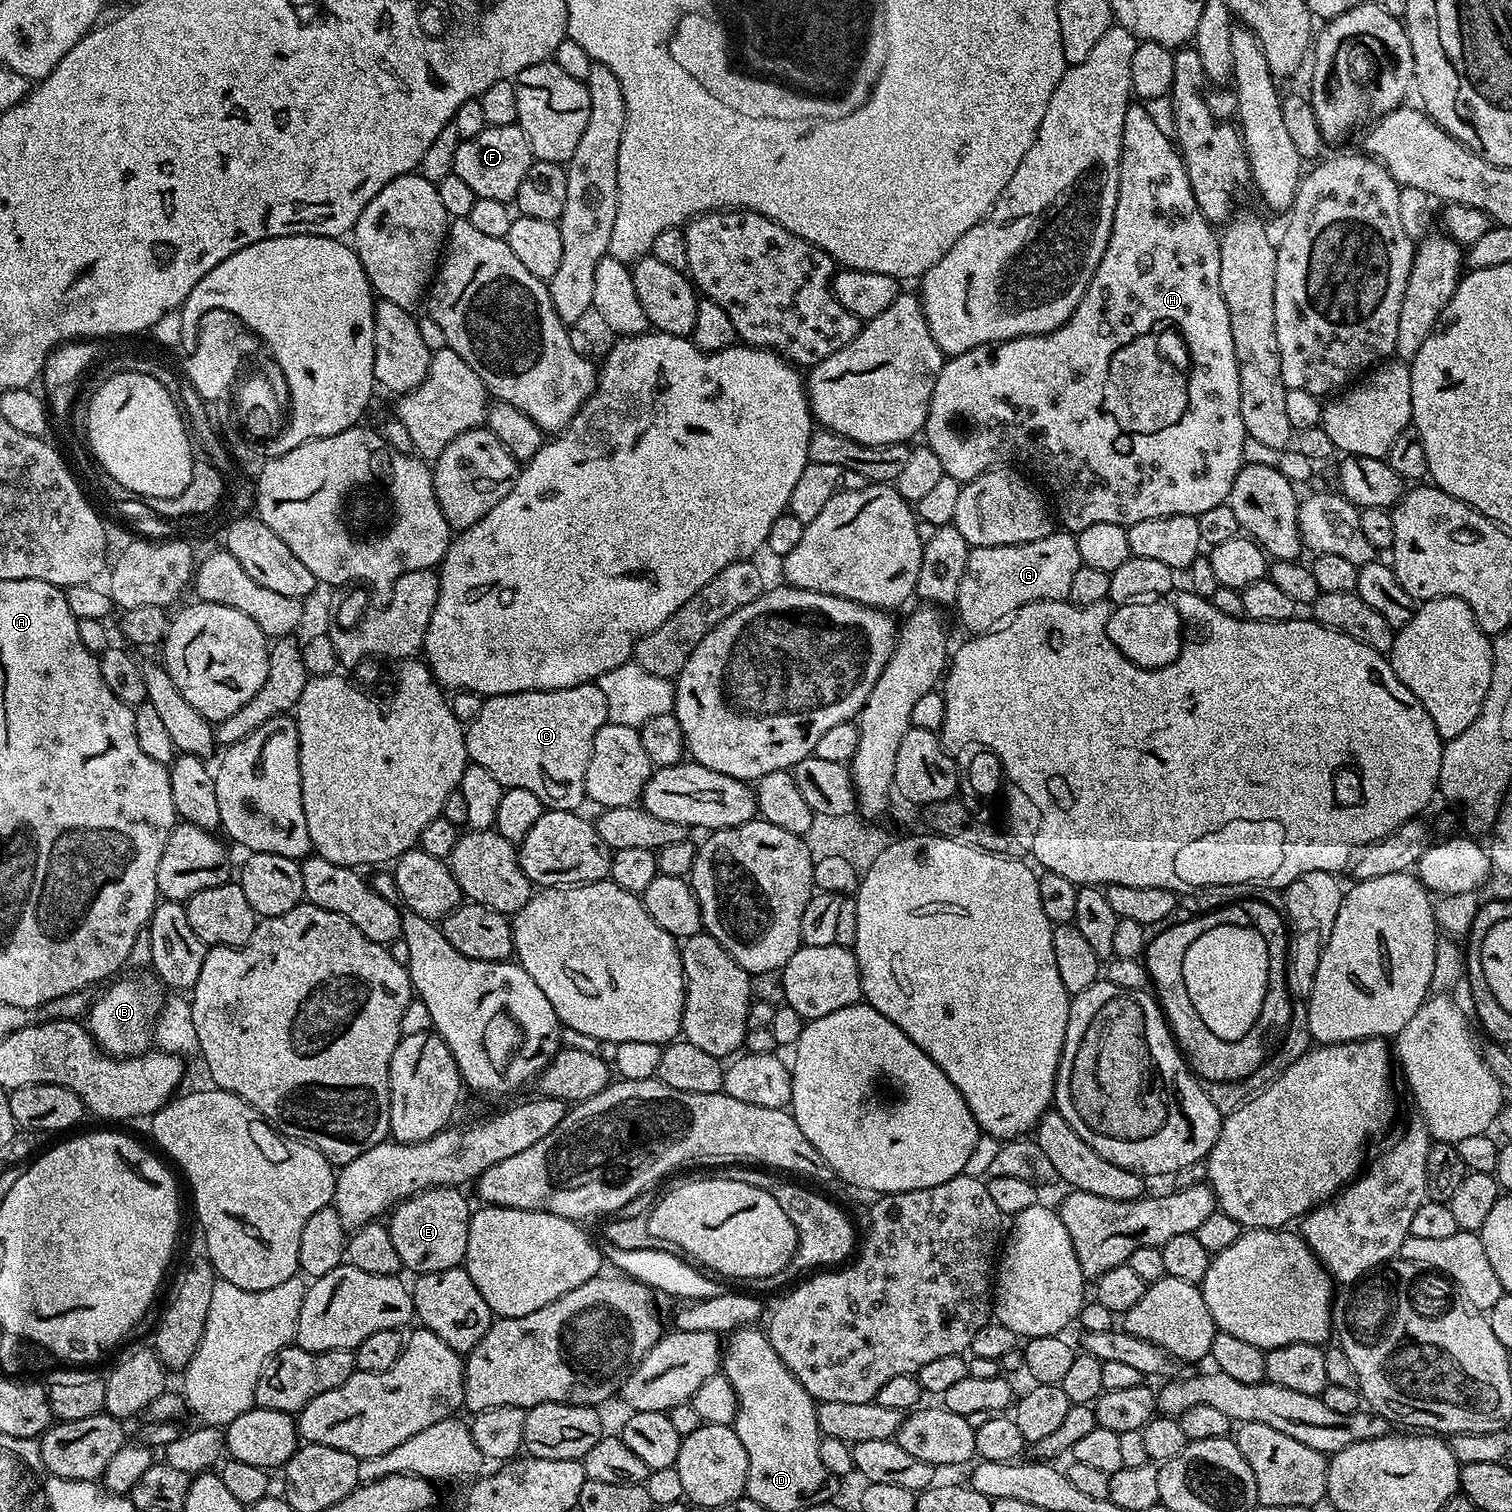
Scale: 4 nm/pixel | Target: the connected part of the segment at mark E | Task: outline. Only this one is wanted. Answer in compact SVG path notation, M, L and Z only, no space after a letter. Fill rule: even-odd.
M459 1187L455 1188L427 1188L409 1200L401 1200L392 1209L388 1221L388 1229L394 1250L398 1250L398 1258L405 1269L409 1268L412 1274L425 1272L437 1272L438 1270L450 1270L461 1267L464 1263L466 1246L468 1245L468 1222L470 1219L470 1207L468 1200L463 1196Z

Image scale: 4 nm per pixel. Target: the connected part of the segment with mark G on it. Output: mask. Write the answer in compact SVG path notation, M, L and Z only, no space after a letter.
M1053 530L1048 536L1025 544L973 547L968 554L966 574L962 574L962 582L958 586L954 611L960 615L961 622L969 628L969 633L983 634L993 631L1028 603L1037 600L1068 600L1070 582L1074 574L1078 574L1080 567L1082 565L1076 536L1067 530Z

